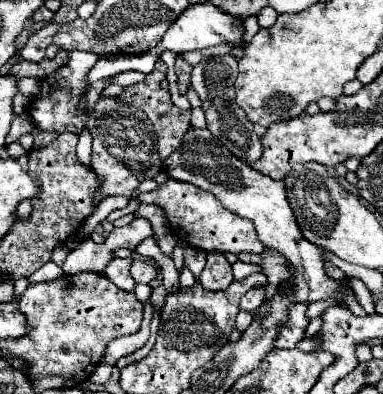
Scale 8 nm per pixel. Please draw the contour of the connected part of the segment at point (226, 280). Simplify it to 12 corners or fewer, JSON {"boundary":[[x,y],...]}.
{"boundary":[[217,251],[207,253],[199,283],[209,291],[227,289],[233,273]]}

